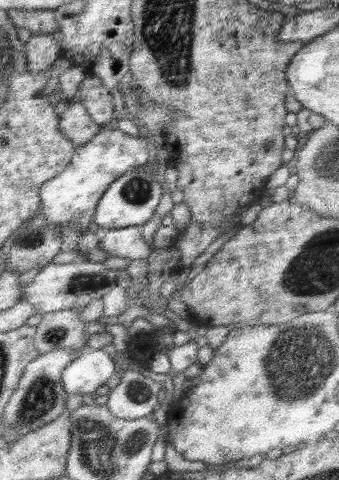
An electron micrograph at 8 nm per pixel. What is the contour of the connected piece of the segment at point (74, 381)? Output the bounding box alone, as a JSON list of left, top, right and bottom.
[61,349,118,394]

